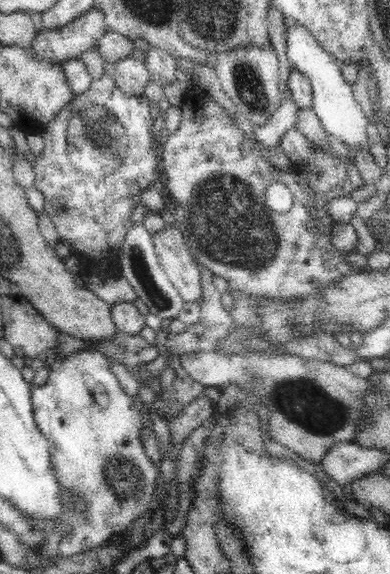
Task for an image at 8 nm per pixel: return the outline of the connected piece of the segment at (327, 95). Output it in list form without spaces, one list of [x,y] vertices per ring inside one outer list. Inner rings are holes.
[[[285,18],[284,20],[286,22],[285,37],[290,67],[299,70],[310,81],[313,99],[311,107],[319,117],[326,133],[349,145],[351,151],[358,151],[360,147],[371,150],[369,135],[366,133],[369,121],[365,117],[361,105],[355,101],[351,85],[343,78],[339,64],[336,63],[331,53],[325,51],[315,41],[307,28],[292,21],[288,24],[288,20]]]

